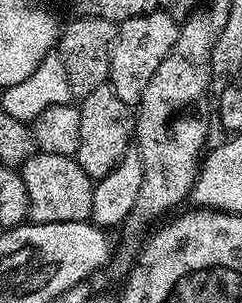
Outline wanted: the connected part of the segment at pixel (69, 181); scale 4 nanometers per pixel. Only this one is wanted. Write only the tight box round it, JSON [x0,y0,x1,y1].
[21,153,93,223]

